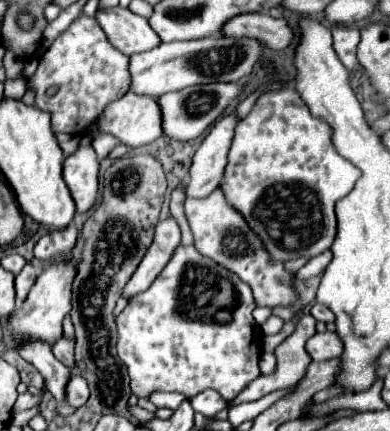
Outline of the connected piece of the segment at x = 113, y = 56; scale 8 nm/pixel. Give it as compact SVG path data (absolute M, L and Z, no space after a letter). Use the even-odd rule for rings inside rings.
M80 16L44 52L38 70L28 80L26 88L34 90L36 106L50 112L56 134L64 132L70 136L88 136L88 130L104 112L106 104L118 100L130 90L128 58L106 40L106 34L100 30L96 18ZM50 88L56 88L56 92L50 94Z

